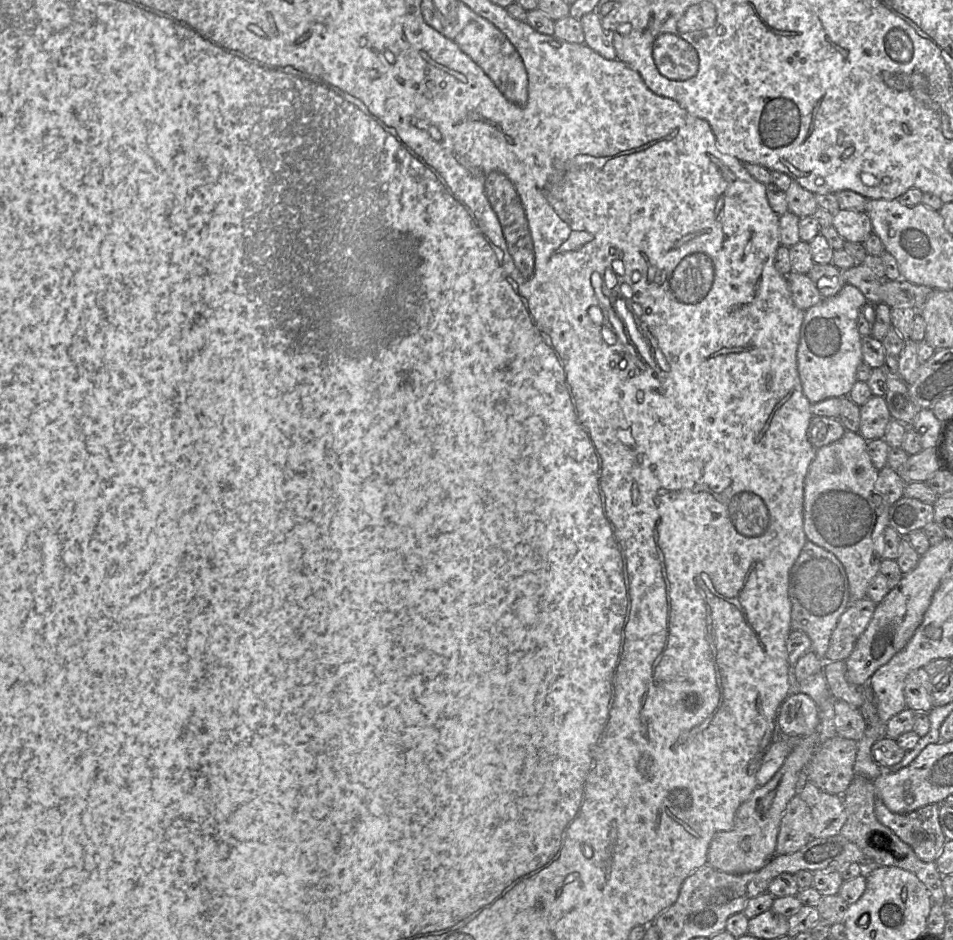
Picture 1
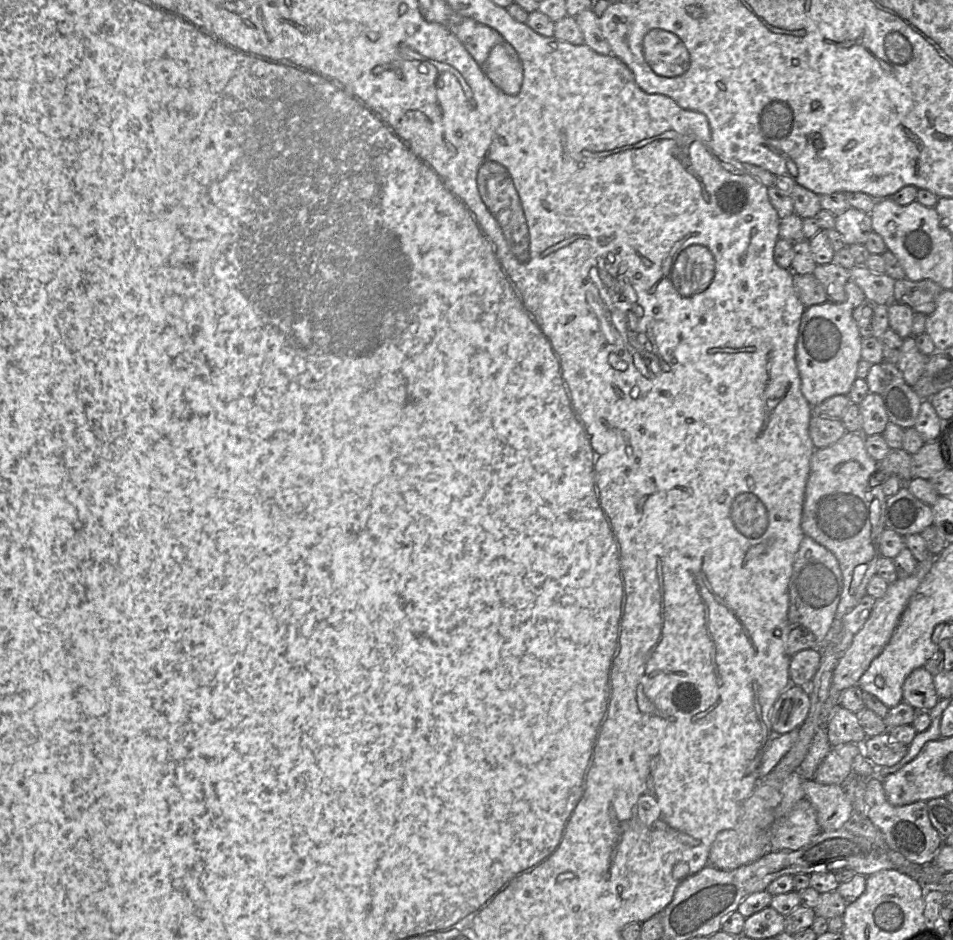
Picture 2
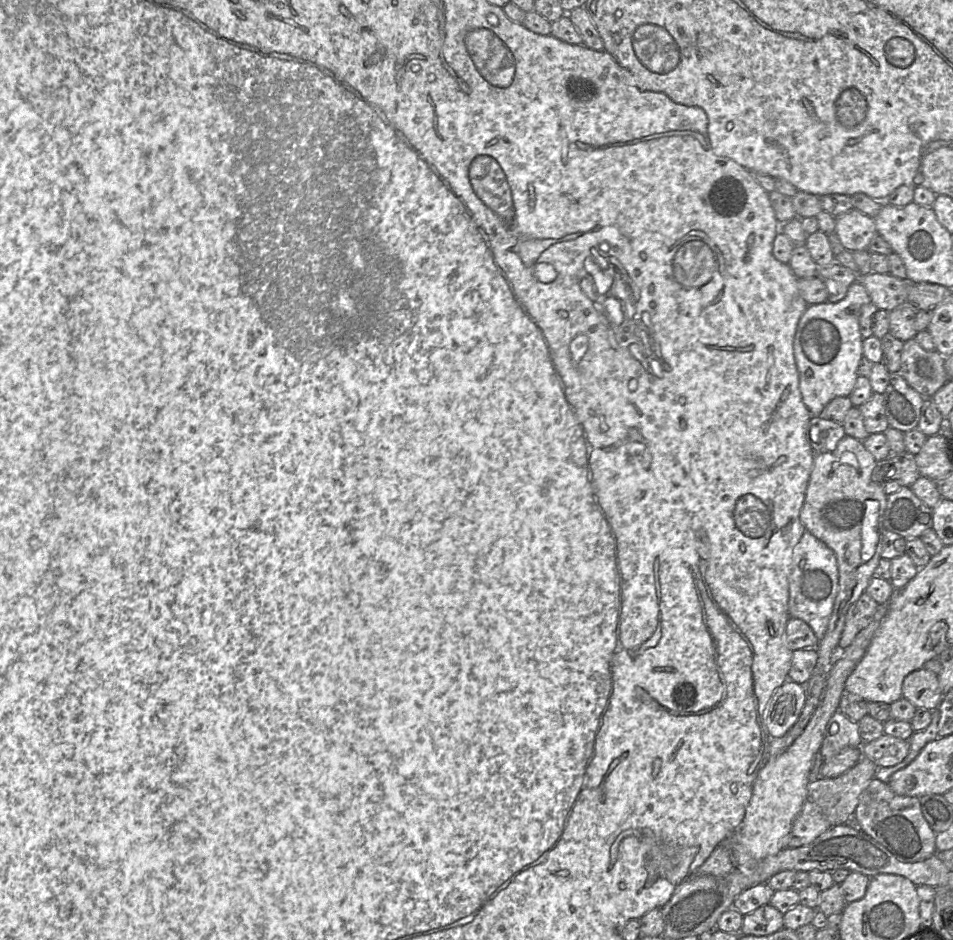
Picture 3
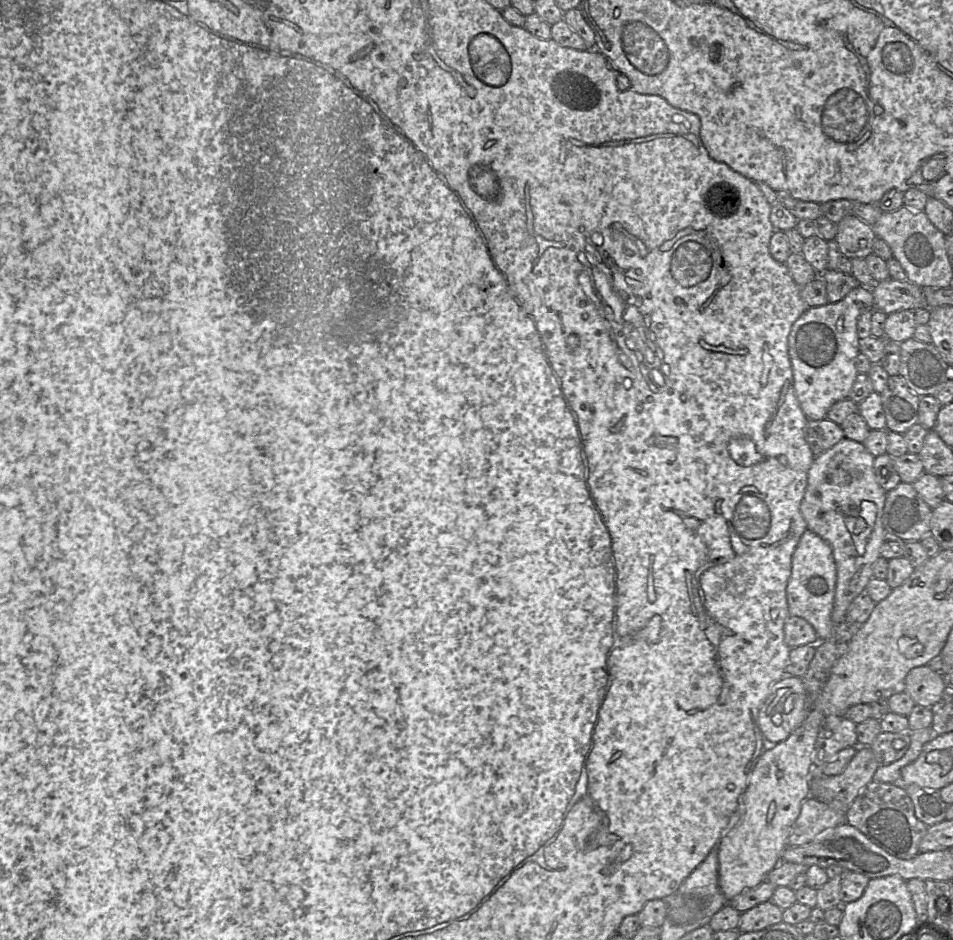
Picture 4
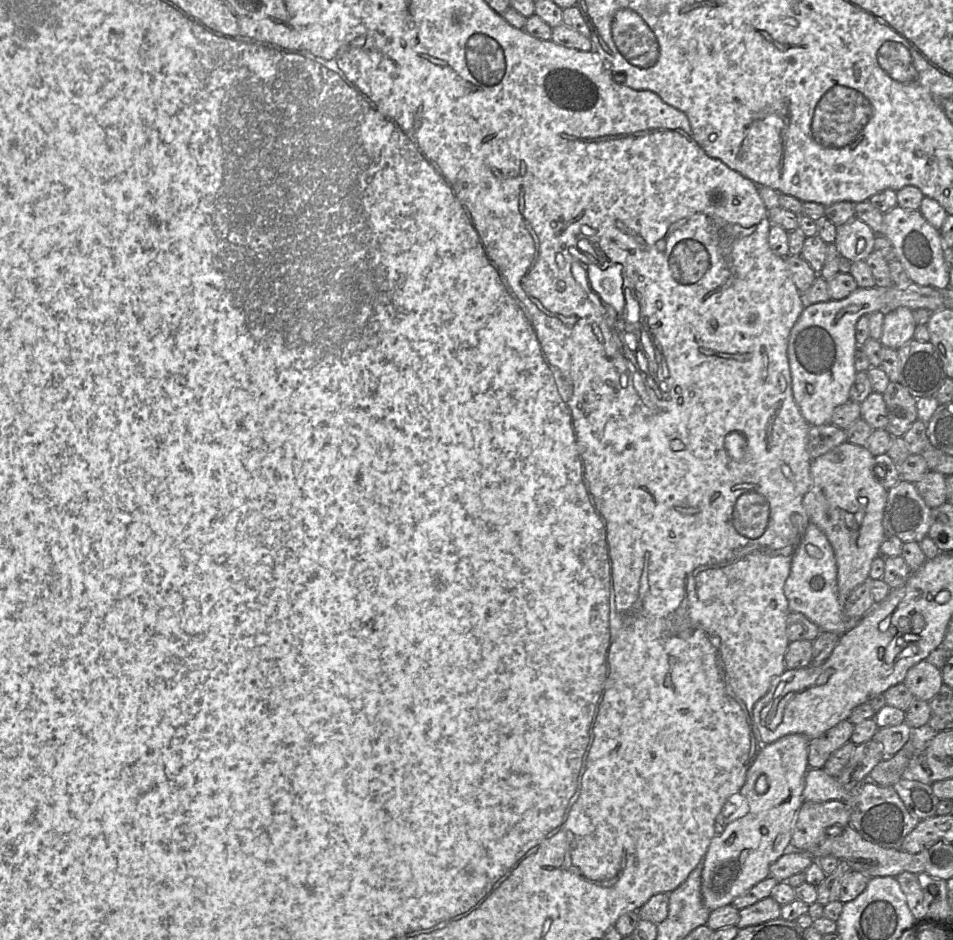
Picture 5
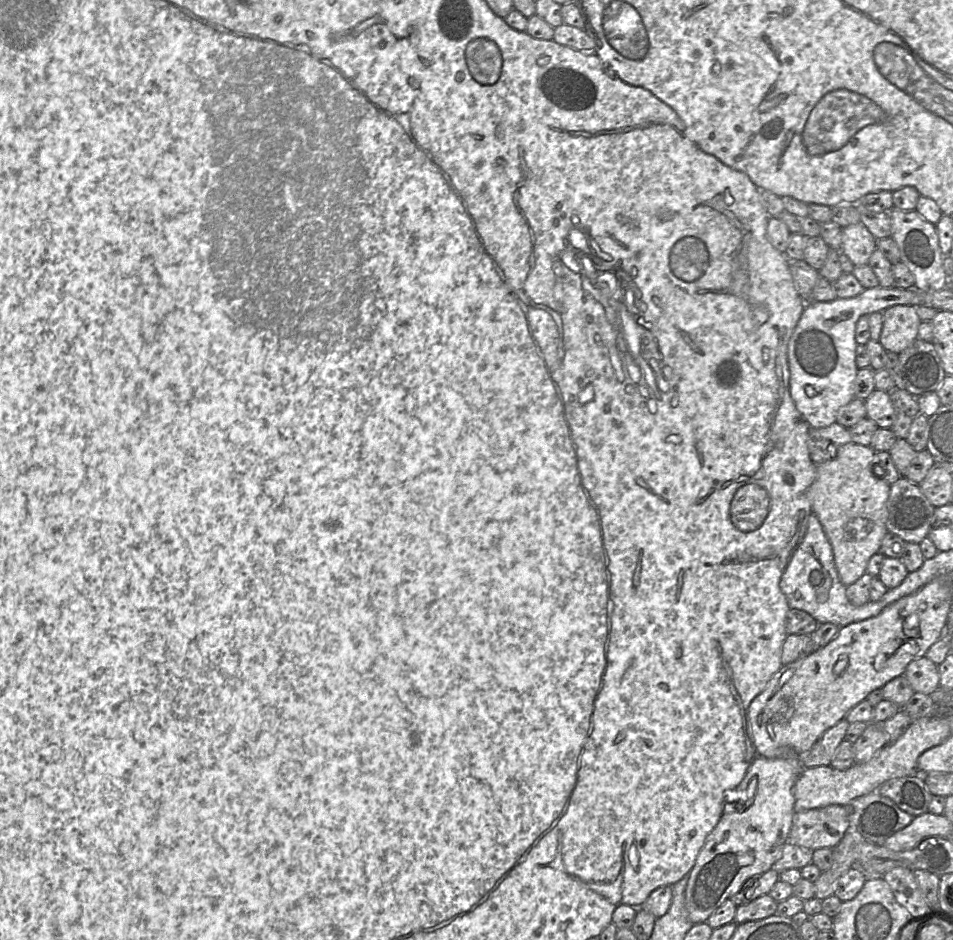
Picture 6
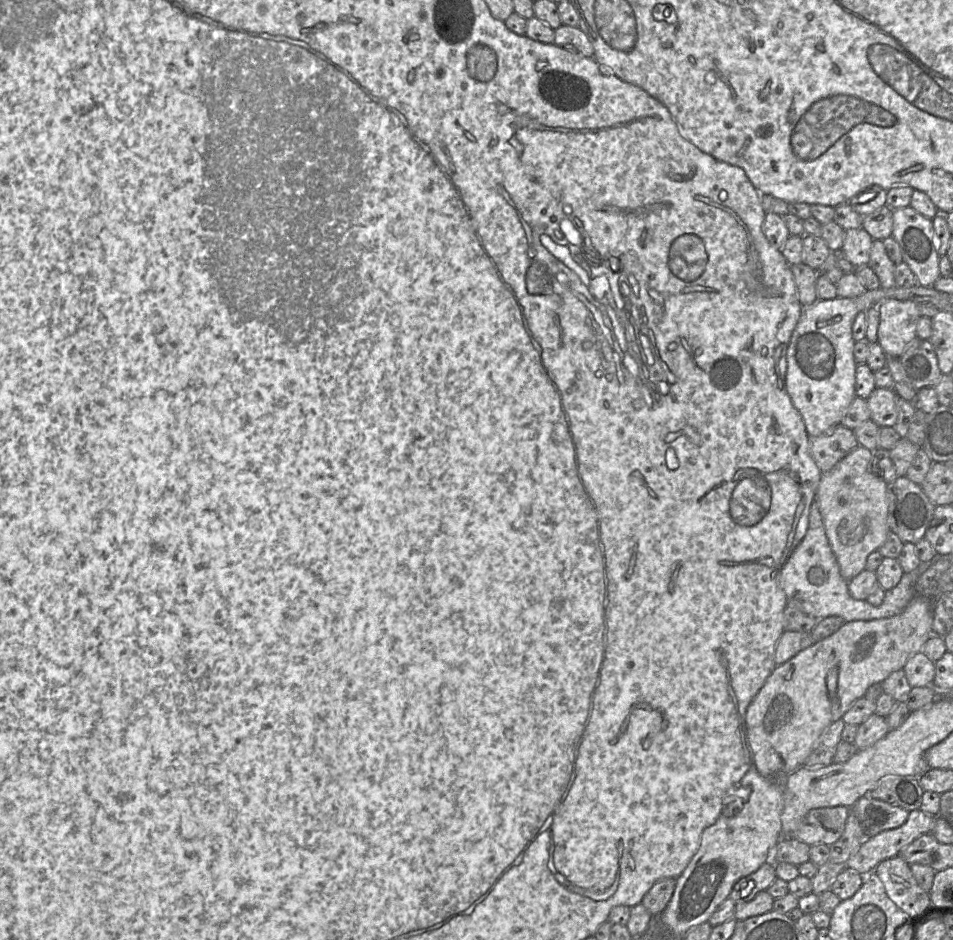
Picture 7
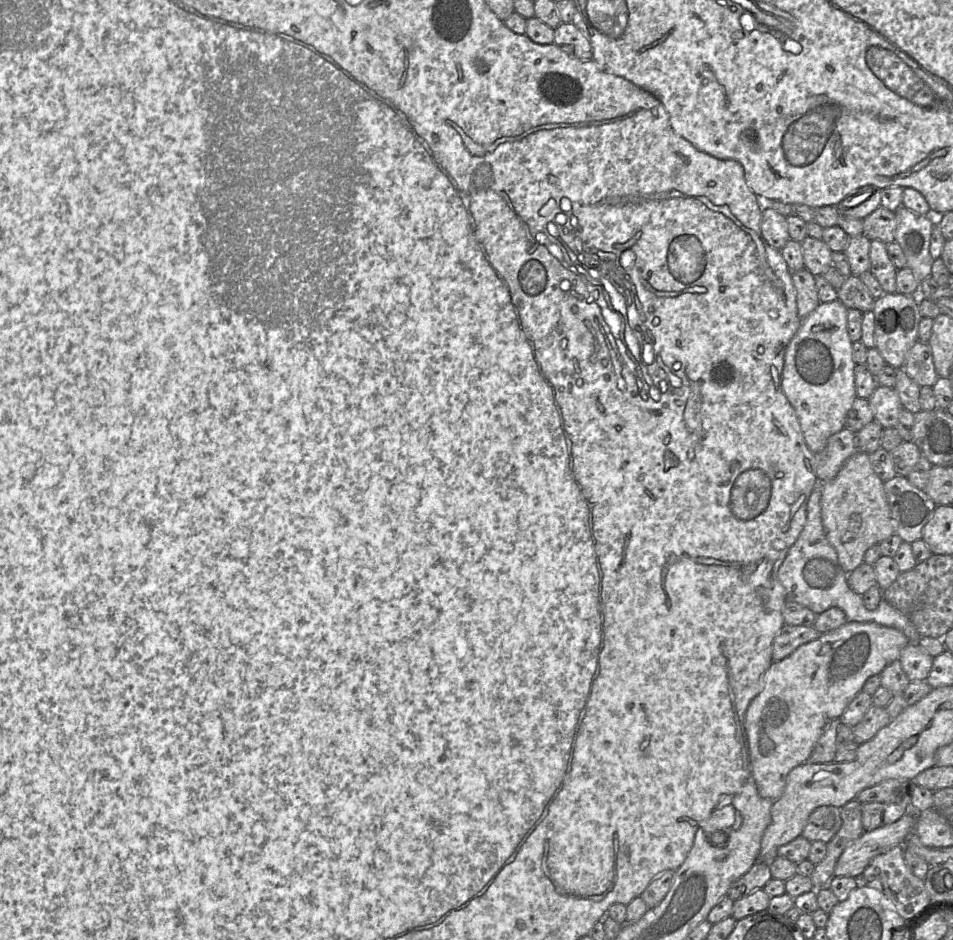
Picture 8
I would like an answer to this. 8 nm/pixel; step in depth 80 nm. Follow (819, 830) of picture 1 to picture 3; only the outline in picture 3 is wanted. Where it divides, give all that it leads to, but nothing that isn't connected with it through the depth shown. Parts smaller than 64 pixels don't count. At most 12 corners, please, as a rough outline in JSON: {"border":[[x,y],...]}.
{"border":[[863,756],[836,778],[809,781],[832,826],[849,823],[877,769]]}

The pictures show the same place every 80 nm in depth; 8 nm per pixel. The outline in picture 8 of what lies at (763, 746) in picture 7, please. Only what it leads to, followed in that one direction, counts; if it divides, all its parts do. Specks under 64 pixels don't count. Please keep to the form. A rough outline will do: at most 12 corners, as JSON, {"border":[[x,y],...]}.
{"border":[[847,621],[773,661],[744,718],[781,797],[828,723],[908,644]]}

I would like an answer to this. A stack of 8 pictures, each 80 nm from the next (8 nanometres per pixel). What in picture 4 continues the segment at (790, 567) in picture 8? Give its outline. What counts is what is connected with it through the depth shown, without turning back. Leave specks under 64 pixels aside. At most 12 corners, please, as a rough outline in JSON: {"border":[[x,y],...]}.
{"border":[[807,529],[793,553],[789,613],[834,639],[837,568]]}

